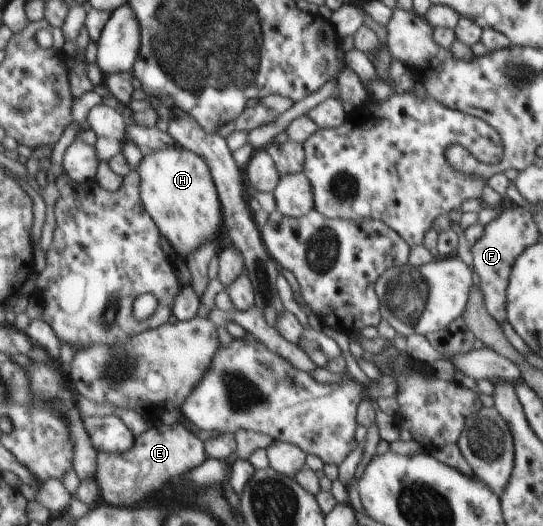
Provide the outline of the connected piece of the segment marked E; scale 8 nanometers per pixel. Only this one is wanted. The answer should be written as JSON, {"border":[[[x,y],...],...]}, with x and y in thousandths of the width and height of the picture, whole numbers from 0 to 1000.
{"border":[[[337,806],[280,812],[252,831],[249,846],[227,863],[182,859],[175,913],[193,956],[217,966],[245,966],[282,937],[297,933],[304,918],[311,918],[308,911],[333,909],[379,873],[376,840]]]}

